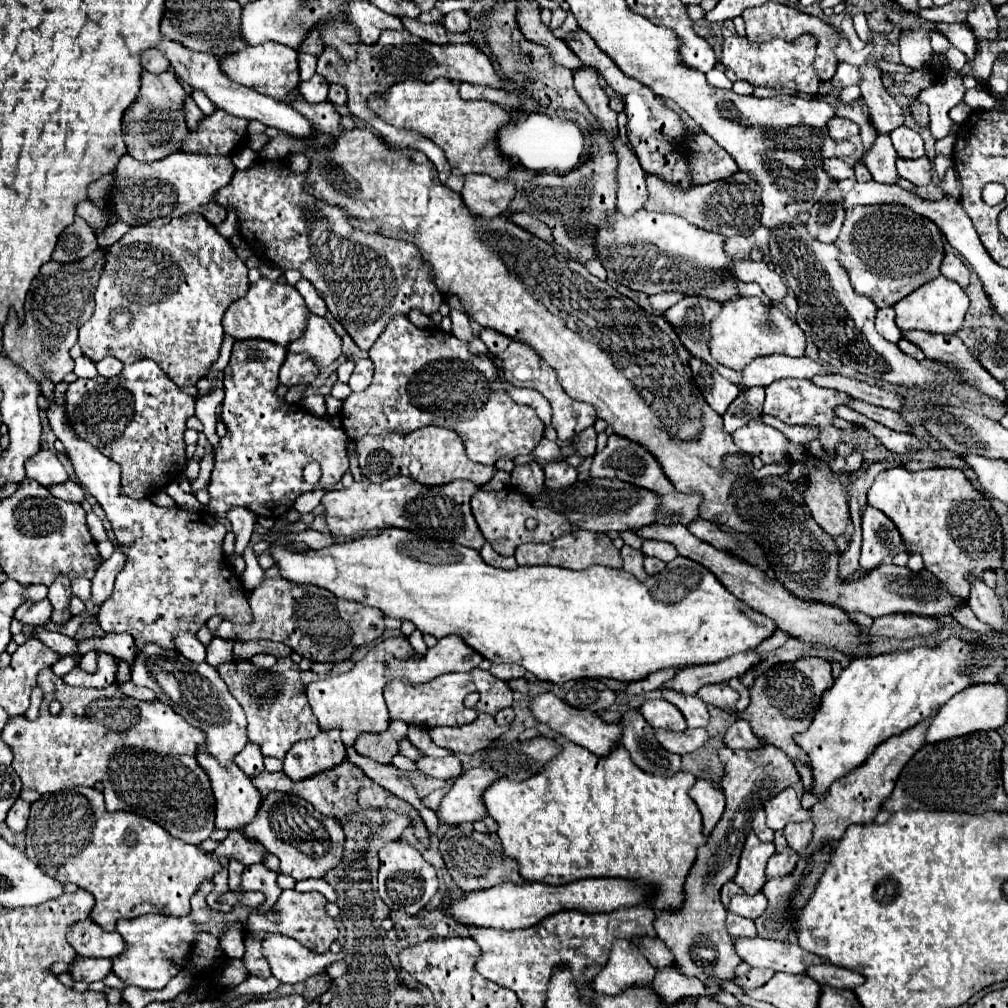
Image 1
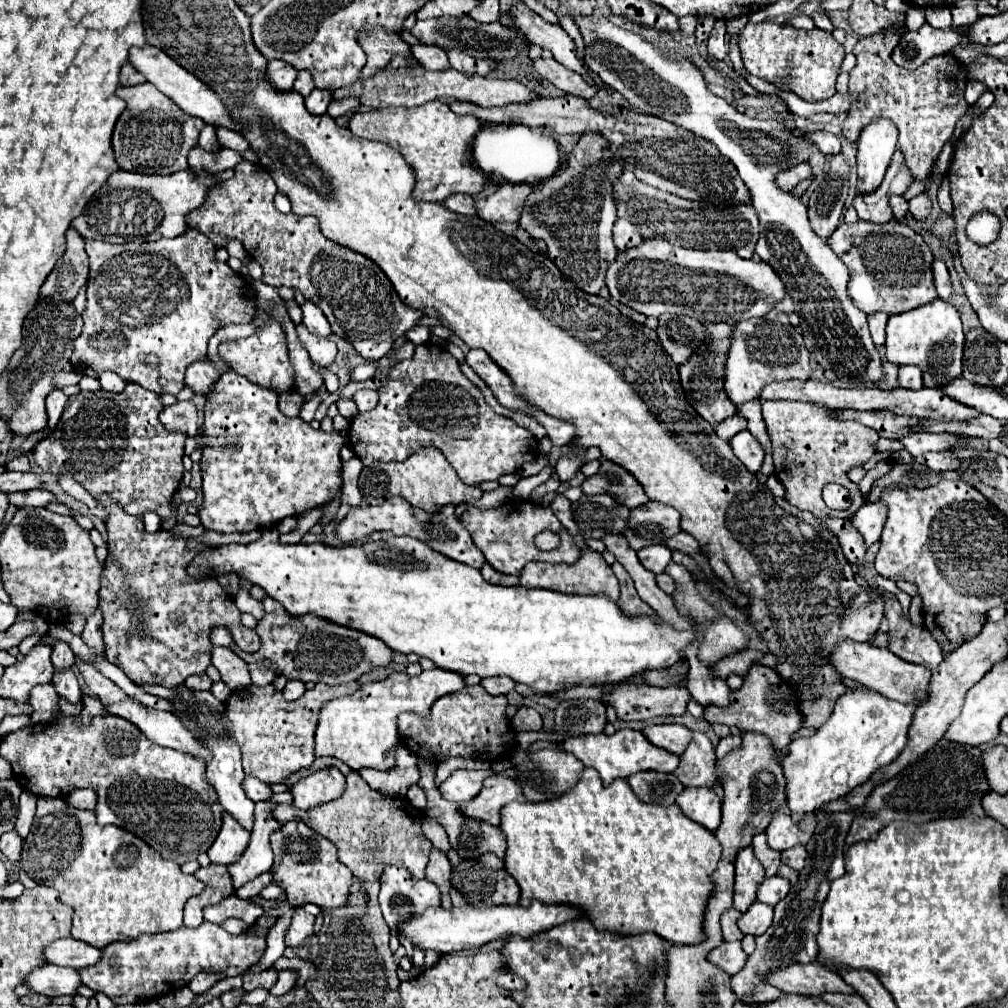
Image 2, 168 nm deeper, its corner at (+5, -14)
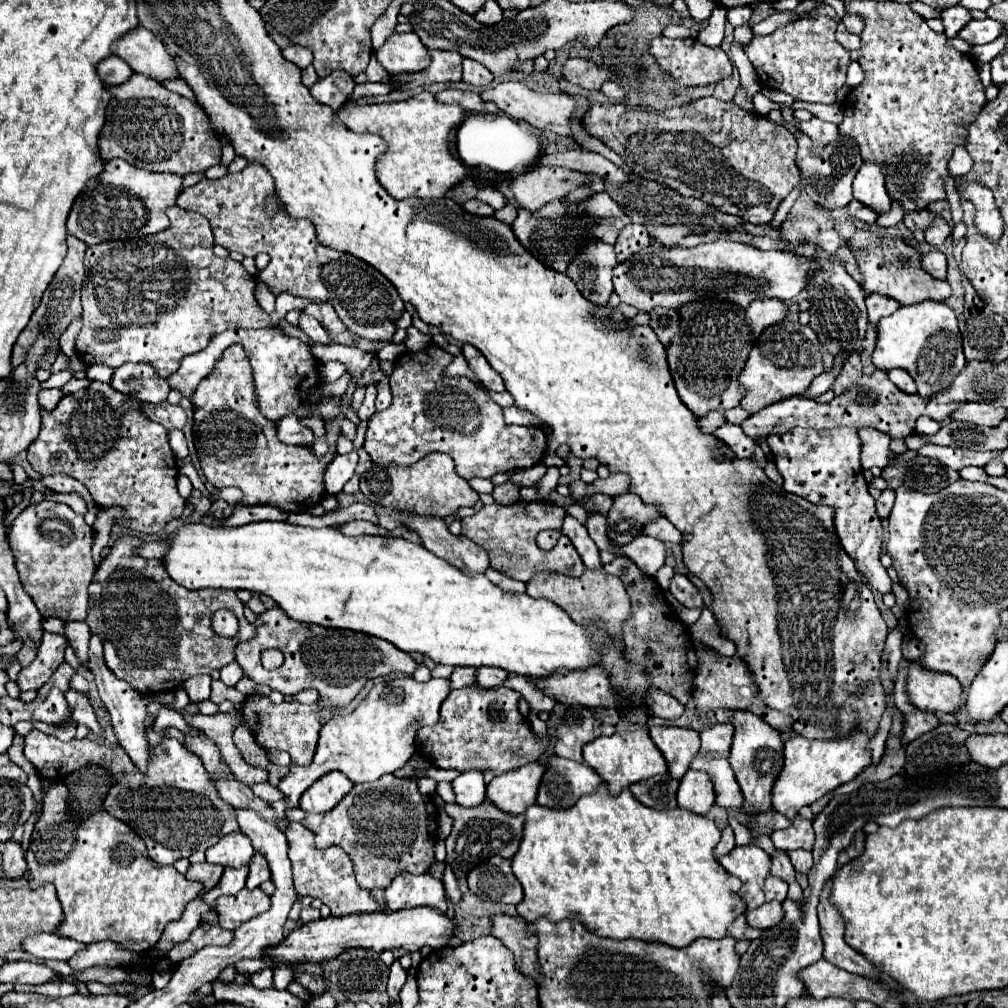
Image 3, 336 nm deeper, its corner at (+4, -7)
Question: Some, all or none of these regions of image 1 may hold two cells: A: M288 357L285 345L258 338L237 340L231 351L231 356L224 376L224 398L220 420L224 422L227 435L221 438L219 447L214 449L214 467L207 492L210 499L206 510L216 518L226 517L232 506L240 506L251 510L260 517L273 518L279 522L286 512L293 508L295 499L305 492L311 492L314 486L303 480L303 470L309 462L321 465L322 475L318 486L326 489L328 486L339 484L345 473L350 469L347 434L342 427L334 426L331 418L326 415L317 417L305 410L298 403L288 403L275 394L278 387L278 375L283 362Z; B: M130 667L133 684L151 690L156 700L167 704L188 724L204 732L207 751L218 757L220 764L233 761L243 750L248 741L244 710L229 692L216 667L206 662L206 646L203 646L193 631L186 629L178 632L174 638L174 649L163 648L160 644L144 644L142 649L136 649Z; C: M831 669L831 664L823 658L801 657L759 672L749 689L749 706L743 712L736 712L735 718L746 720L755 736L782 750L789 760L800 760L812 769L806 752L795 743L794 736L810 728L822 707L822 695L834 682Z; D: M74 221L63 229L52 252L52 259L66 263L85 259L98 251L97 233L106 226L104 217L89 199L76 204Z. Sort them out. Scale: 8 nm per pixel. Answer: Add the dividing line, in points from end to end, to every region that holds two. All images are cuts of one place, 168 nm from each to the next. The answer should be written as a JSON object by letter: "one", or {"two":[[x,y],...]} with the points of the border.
{"A":"one","B":{"two":[[174,649],[193,661],[205,661]]},"C":"one","D":{"two":[[76,215],[82,217],[97,232]]}}

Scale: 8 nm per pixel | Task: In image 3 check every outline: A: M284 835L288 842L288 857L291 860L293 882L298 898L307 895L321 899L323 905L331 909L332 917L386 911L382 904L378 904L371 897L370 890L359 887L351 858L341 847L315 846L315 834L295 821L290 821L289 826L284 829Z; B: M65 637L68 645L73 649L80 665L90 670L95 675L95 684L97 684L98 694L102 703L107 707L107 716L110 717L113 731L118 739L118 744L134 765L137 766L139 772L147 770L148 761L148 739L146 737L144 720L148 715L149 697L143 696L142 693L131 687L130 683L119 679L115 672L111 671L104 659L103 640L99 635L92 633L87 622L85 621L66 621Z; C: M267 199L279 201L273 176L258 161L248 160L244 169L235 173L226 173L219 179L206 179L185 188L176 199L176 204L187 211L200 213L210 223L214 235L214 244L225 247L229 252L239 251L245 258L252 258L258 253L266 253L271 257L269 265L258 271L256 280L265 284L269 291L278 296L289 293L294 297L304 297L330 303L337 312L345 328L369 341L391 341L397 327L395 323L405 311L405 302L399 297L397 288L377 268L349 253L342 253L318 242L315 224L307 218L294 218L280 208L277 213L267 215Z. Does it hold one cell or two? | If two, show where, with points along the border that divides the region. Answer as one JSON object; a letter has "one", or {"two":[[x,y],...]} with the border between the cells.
{"A":"one","B":{"two":[[91,634],[87,652],[88,667]]},"C":"one"}

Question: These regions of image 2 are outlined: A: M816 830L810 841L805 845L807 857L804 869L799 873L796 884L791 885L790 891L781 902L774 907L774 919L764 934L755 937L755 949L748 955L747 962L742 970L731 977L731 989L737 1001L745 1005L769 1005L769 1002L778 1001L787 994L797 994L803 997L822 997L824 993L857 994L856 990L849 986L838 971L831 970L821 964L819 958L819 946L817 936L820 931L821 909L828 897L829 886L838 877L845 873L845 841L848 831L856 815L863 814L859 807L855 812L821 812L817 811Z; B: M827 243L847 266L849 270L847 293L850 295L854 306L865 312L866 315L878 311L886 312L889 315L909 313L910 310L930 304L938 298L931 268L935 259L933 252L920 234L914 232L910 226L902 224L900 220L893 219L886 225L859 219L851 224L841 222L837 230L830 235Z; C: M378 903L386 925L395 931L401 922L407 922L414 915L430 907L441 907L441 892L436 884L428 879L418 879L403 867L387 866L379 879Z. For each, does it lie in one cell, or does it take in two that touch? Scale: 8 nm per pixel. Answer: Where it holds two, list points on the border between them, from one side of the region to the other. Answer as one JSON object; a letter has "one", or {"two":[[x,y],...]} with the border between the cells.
{"A":{"two":[[816,961],[796,962],[773,970],[766,977],[771,985],[787,993]]},"B":"one","C":"one"}

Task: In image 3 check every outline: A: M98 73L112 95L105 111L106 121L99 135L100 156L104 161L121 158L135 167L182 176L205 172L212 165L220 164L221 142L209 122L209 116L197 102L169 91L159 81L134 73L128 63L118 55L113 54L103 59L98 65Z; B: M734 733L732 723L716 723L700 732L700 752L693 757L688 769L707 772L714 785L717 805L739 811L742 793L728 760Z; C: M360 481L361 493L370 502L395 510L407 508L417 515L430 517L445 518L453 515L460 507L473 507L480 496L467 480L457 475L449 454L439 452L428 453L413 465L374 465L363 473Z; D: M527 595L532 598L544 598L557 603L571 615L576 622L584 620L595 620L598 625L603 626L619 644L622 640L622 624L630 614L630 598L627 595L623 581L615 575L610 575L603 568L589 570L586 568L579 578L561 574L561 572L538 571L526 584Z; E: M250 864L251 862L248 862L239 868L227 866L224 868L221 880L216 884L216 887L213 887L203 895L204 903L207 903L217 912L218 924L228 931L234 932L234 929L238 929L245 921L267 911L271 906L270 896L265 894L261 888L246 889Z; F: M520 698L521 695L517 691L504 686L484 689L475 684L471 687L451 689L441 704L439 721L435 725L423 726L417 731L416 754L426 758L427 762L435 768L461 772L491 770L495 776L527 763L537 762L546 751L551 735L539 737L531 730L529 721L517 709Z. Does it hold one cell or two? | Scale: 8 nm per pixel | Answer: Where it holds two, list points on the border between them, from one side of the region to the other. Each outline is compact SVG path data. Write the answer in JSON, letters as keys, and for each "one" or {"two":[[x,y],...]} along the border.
{"A":{"two":[[133,72],[124,82],[107,86]]},"B":{"two":[[700,752],[716,753],[727,758]]},"C":"one","D":"one","E":{"two":[[245,888],[241,888],[234,894],[220,896],[214,902],[213,908]]},"F":"one"}

